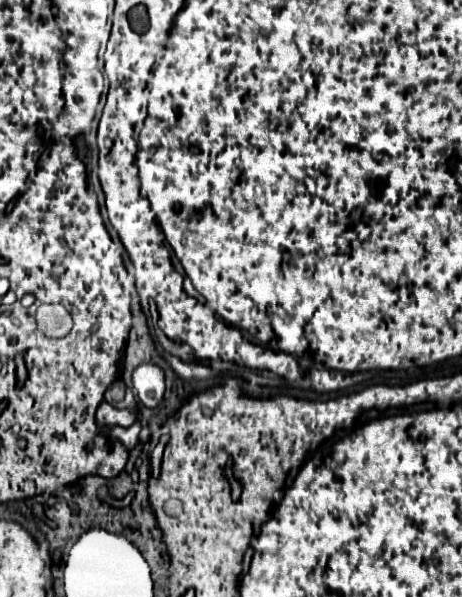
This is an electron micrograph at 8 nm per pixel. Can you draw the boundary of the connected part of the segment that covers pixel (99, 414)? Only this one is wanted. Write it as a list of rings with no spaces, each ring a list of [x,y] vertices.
[[[103,400],[96,411],[95,417],[97,424],[101,427],[105,425],[115,426],[116,416],[114,411],[120,411],[120,410],[115,410],[115,408],[112,405]]]

